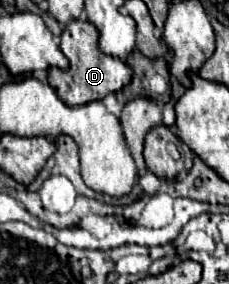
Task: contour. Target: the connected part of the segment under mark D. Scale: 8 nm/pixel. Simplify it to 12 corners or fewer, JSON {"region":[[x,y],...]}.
{"region":[[73,20],[61,34],[69,70],[47,82],[69,106],[103,100],[131,68],[97,46],[97,28]]}

